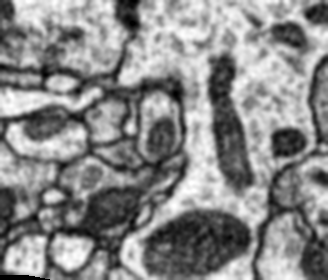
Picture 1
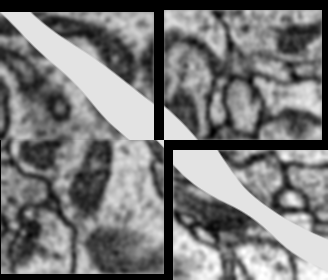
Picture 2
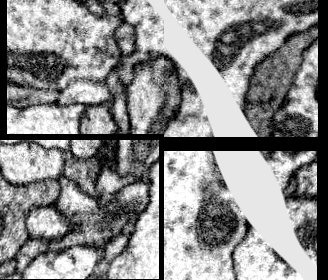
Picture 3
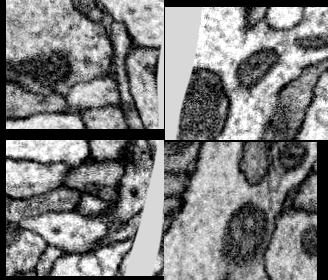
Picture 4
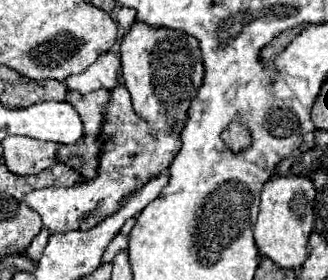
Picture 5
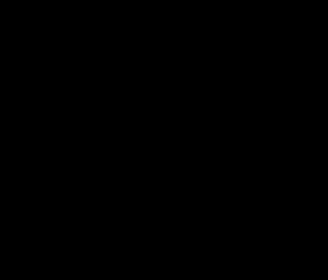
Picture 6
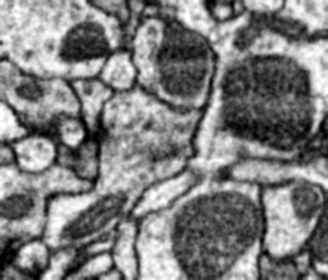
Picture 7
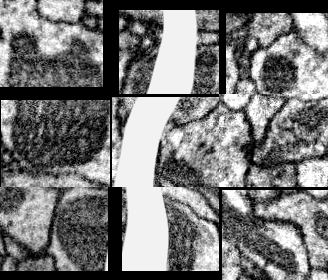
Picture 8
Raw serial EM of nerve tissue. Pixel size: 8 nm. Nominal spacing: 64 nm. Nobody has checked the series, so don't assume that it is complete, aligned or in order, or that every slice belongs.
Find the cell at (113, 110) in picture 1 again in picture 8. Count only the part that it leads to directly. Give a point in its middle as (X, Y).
(260, 109)

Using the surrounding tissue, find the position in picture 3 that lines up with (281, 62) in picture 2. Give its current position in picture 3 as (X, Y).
(57, 92)

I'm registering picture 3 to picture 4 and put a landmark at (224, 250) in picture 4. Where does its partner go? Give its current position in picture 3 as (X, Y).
(188, 251)

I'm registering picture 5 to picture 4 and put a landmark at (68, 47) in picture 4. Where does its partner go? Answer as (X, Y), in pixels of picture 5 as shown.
(68, 34)

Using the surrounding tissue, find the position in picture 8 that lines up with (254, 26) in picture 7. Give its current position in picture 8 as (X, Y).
(68, 33)

